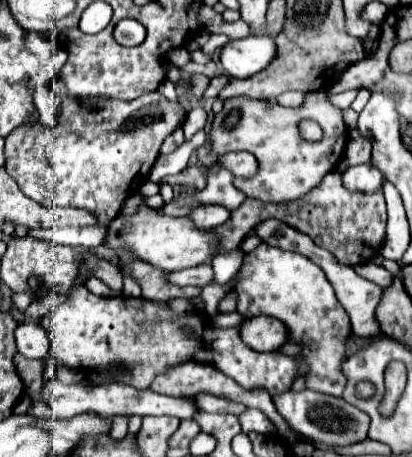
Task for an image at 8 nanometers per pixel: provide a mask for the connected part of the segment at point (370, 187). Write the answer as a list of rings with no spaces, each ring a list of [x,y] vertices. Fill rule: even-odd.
[[[370,163],[354,165],[354,167],[346,169],[344,181],[346,181],[346,187],[350,187],[354,191],[362,191],[362,193],[370,193],[370,191],[376,191],[382,187],[382,175]]]

